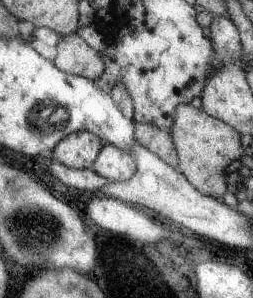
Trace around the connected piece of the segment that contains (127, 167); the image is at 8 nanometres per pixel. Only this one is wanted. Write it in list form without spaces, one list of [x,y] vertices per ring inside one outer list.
[[[115,144],[104,145],[90,168],[111,182],[127,181],[136,172],[133,154]]]

